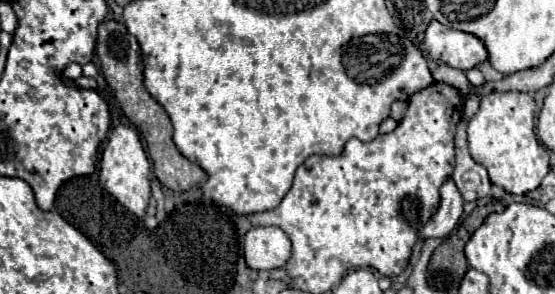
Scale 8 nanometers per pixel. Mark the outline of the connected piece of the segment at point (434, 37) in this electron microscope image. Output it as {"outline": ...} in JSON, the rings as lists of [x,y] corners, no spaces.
{"outline":[[[436,19],[426,29],[424,47],[432,59],[444,61],[460,71],[474,69],[478,63],[488,59],[488,49],[478,37],[444,27]]]}

